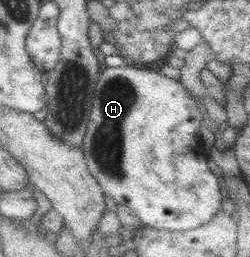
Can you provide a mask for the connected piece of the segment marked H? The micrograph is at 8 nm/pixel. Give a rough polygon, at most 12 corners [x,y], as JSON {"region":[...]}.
{"region":[[103,65],[82,150],[142,225],[221,210],[203,110],[153,69]]}

